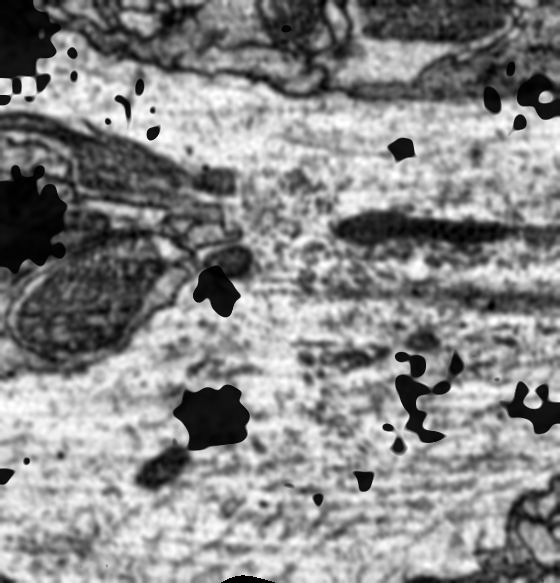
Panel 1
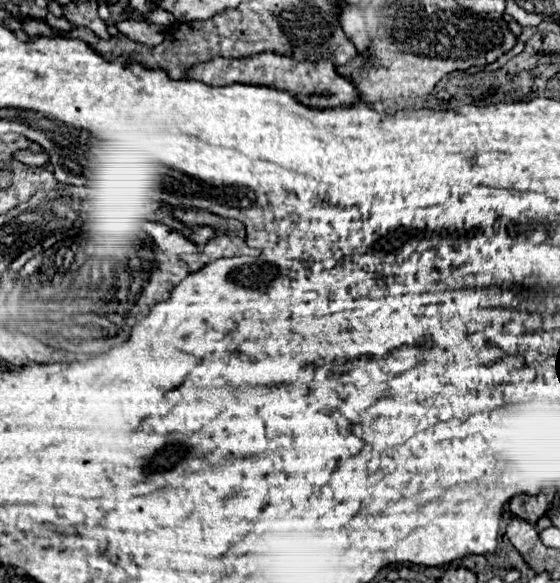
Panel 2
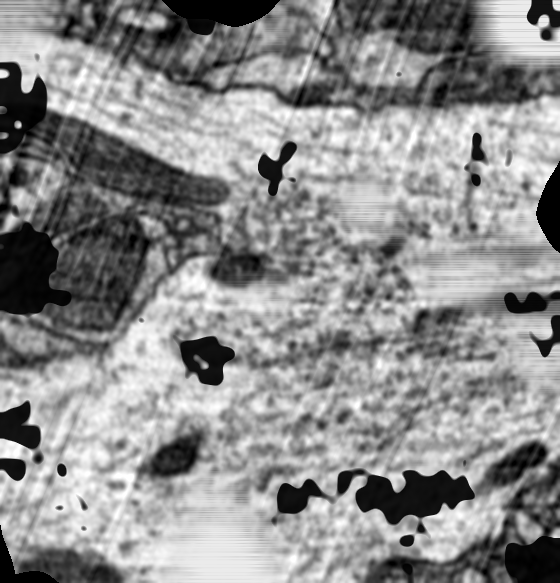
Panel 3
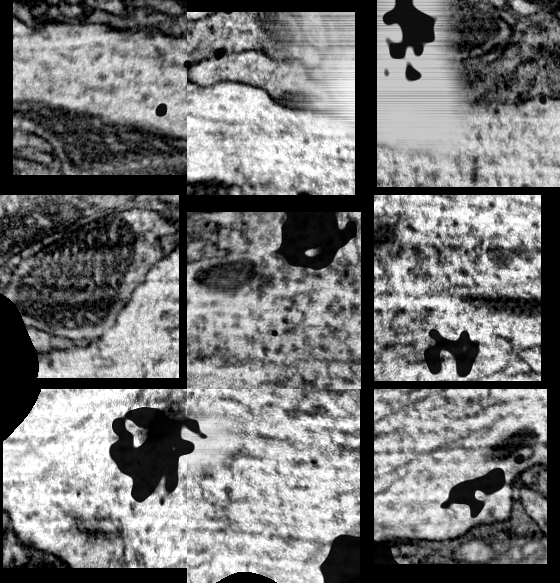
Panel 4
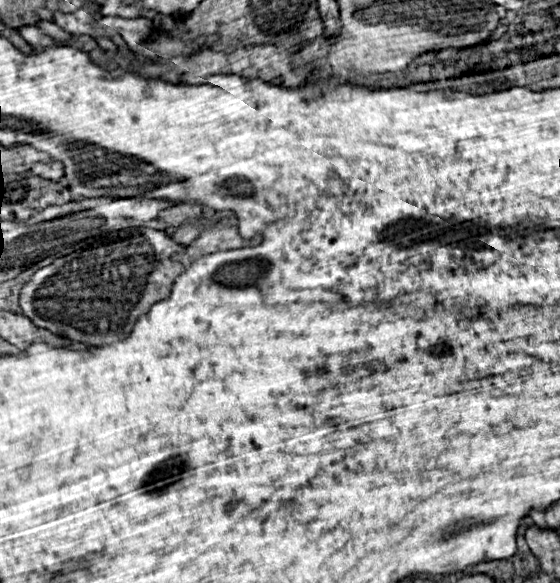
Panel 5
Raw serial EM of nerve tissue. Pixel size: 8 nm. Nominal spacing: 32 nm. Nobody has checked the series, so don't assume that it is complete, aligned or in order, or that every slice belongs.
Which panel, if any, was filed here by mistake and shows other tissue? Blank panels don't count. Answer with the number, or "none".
none

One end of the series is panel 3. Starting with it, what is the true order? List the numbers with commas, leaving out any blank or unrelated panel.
3, 4, 2, 1, 5

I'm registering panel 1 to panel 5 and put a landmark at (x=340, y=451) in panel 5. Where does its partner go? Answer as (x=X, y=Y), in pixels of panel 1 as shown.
(x=345, y=458)

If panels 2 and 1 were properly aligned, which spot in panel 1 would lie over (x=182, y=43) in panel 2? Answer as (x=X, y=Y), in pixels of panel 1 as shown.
(x=179, y=30)

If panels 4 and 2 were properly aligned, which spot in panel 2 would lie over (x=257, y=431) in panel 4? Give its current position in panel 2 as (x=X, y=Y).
(x=294, y=438)

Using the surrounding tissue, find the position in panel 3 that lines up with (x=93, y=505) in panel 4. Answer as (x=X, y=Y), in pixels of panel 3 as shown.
(x=67, y=542)

